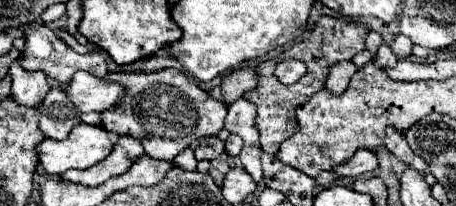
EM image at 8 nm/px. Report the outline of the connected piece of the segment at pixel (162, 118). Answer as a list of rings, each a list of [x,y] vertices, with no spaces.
[[[177,69],[139,71],[139,73],[107,73],[105,79],[121,81],[125,95],[121,103],[101,115],[103,127],[117,135],[137,137],[145,153],[153,159],[175,159],[183,149],[191,147],[191,141],[199,141],[217,135],[223,129],[227,105],[207,95],[193,79]]]

